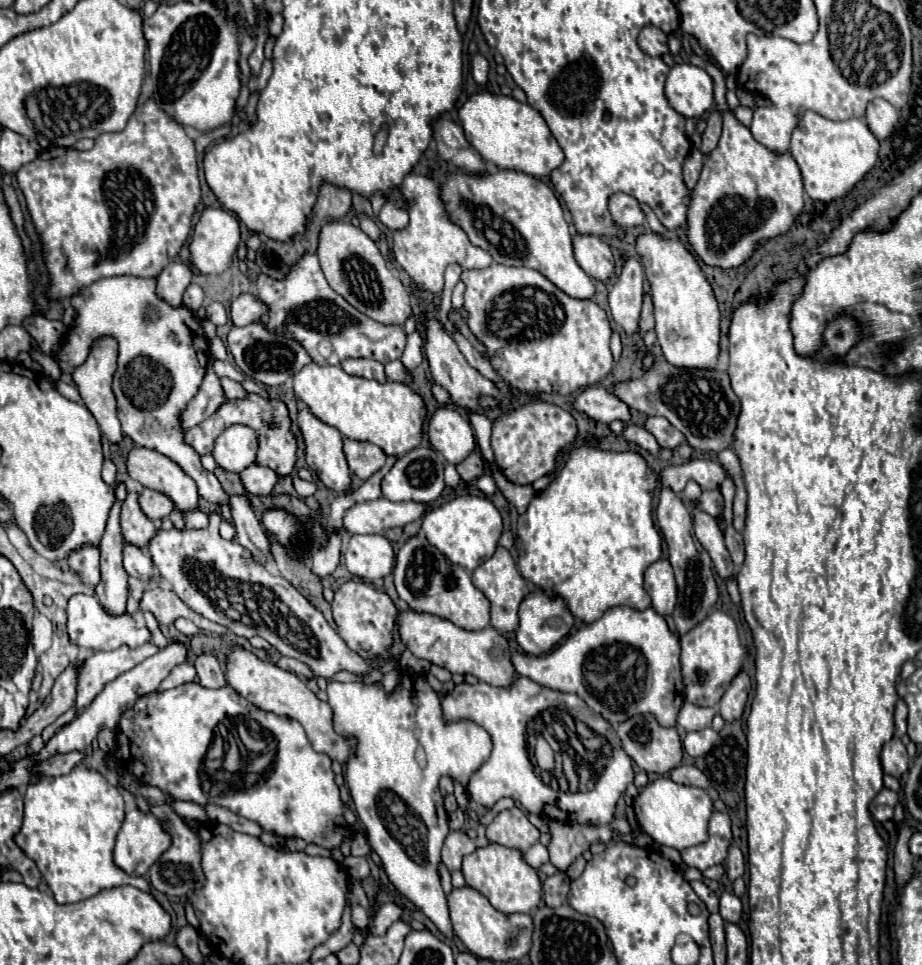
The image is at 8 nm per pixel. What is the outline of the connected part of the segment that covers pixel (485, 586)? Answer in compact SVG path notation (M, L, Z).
M498 546L494 556L490 560L486 560L484 564L480 564L472 572L472 582L490 600L490 622L492 622L492 626L498 632L514 632L518 628L518 606L520 606L520 600L524 600L524 596L528 596L530 590L528 590L526 580L520 576L512 554L506 548Z

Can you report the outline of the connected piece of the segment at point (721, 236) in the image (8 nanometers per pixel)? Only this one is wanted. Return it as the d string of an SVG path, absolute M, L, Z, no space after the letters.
M726 110L722 136L718 140L718 146L710 152L710 156L704 162L700 180L694 188L688 208L688 238L694 254L710 266L716 264L722 268L740 266L752 256L760 240L774 238L786 232L800 214L802 206L804 206L804 184L792 154L790 152L776 154L770 148L762 146L760 142L754 140L750 128L740 124L732 110Z

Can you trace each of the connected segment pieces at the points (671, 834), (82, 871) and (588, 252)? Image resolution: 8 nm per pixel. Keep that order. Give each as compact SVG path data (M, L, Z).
M662 776L654 782L648 782L634 800L634 812L642 830L650 834L658 844L672 846L676 850L684 850L708 840L708 820L712 810L712 800L702 788L682 786Z
M74 766L66 776L40 776L24 792L24 824L16 844L32 858L42 872L58 904L74 904L116 886L136 886L152 892L146 878L124 876L112 864L112 848L124 820L124 800L100 772Z
M574 234L572 244L574 244L574 258L580 264L580 268L588 276L600 282L608 282L616 264L610 246L592 234Z

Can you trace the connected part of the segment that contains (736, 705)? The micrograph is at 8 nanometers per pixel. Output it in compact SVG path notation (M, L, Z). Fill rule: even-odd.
M740 672L720 700L720 716L726 722L742 718L744 706L748 702L748 692L750 692L750 678L746 672Z

